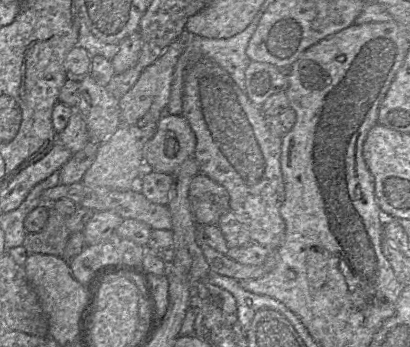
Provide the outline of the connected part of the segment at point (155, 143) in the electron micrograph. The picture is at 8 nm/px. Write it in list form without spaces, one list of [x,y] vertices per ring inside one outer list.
[[[164,113],[155,134],[143,146],[147,170],[173,174],[183,162],[194,156],[196,137],[182,115]]]

